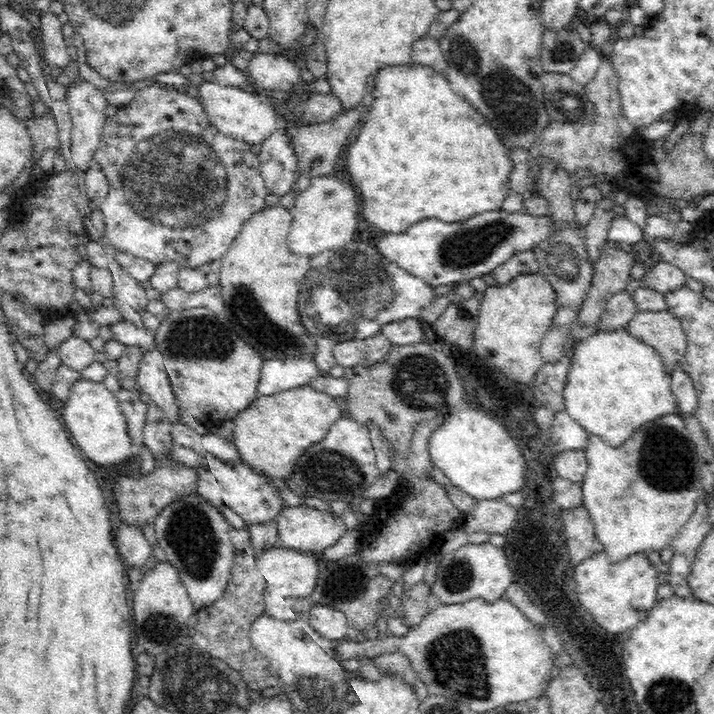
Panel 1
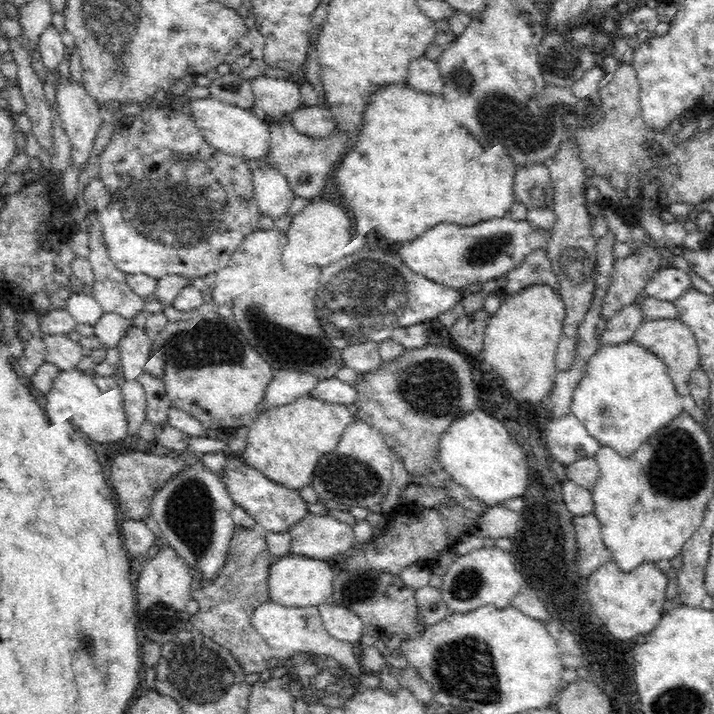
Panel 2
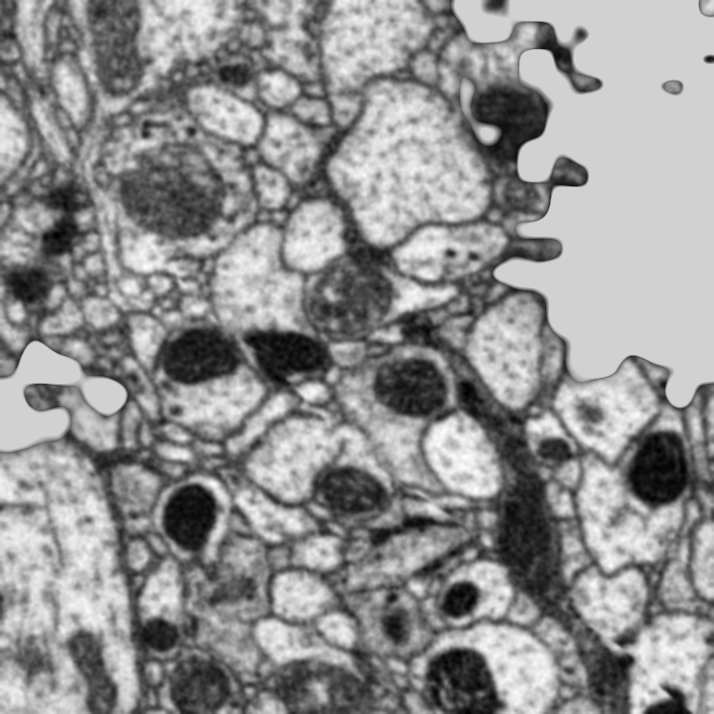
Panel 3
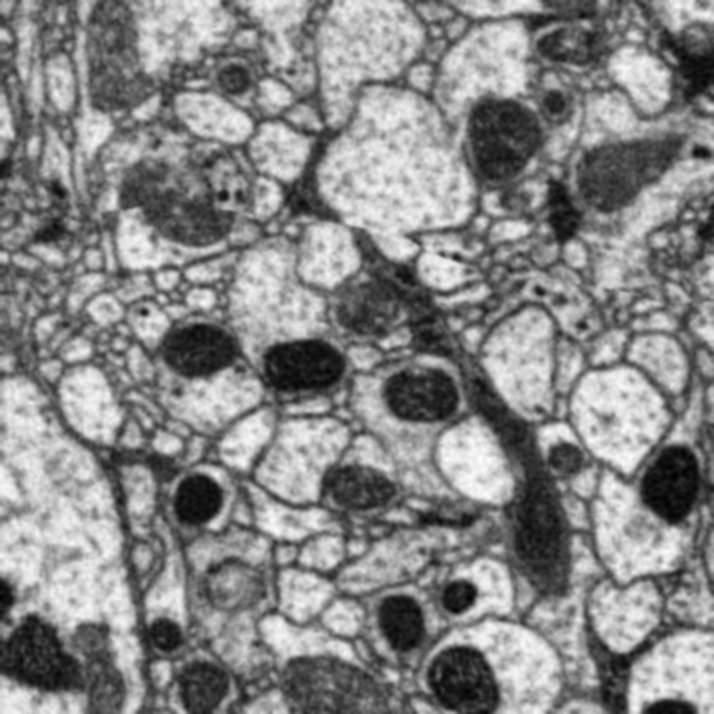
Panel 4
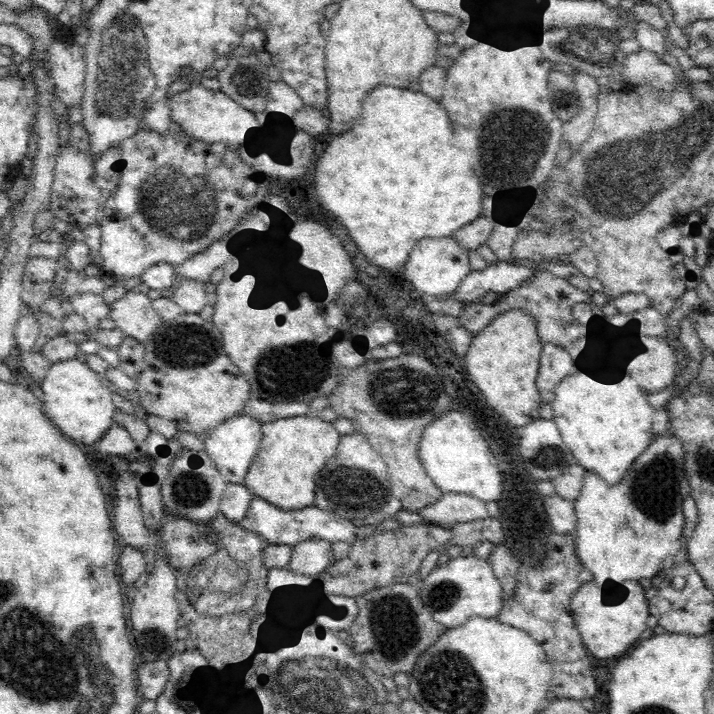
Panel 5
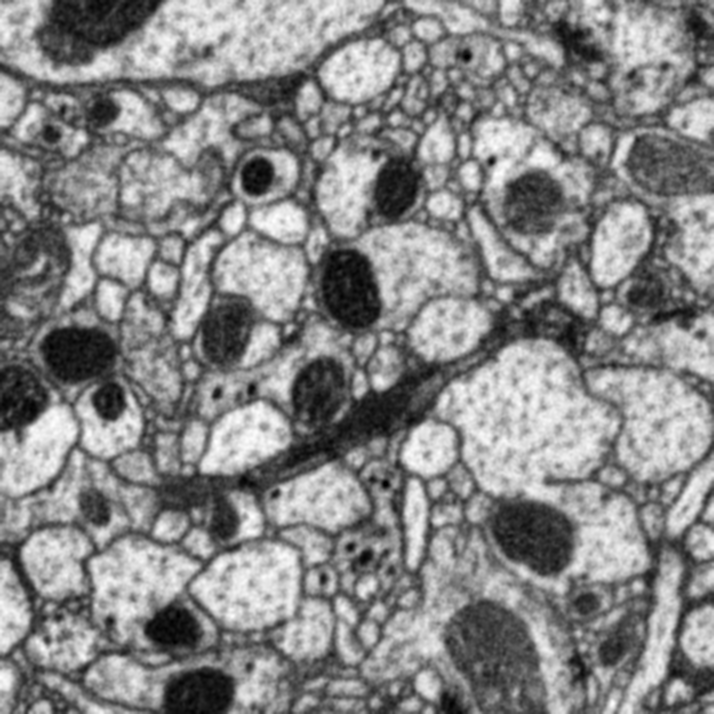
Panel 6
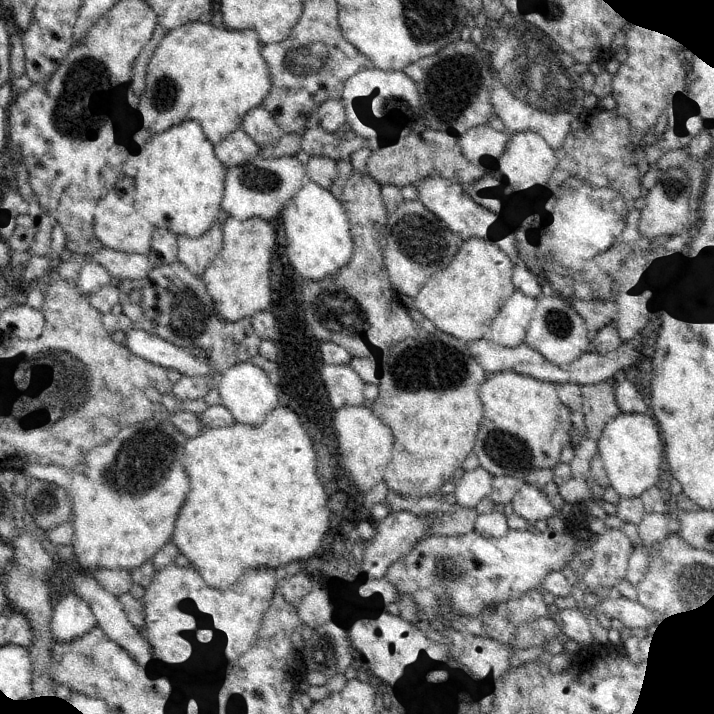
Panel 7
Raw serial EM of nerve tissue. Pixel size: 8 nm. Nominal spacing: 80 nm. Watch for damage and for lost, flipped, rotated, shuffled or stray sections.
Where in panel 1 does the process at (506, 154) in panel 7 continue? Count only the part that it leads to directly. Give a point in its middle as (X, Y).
(281, 572)

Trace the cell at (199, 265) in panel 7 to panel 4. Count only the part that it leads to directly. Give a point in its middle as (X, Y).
(571, 363)

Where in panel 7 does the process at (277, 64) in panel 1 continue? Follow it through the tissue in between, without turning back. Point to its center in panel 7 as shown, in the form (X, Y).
(315, 608)

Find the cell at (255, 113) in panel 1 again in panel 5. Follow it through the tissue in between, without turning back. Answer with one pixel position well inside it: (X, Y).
(209, 116)

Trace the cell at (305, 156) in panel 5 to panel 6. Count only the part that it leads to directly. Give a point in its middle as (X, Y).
(577, 292)

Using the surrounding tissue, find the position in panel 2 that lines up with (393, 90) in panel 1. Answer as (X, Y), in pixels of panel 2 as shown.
(391, 107)

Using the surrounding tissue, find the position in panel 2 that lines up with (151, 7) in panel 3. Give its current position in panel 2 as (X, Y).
(150, 19)

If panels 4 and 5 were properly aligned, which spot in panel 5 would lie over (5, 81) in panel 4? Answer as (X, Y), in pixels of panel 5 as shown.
(16, 82)

